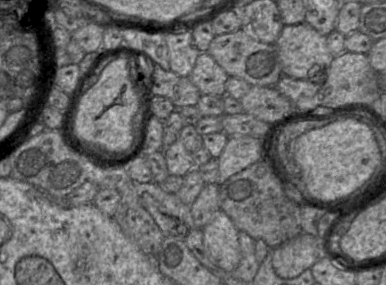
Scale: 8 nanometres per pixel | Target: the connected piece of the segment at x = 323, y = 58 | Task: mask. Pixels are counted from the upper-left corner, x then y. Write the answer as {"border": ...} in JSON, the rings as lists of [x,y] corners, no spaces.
{"border":[[[308,23],[284,25],[274,43],[282,75],[310,79],[326,69],[334,58],[326,36]]]}

